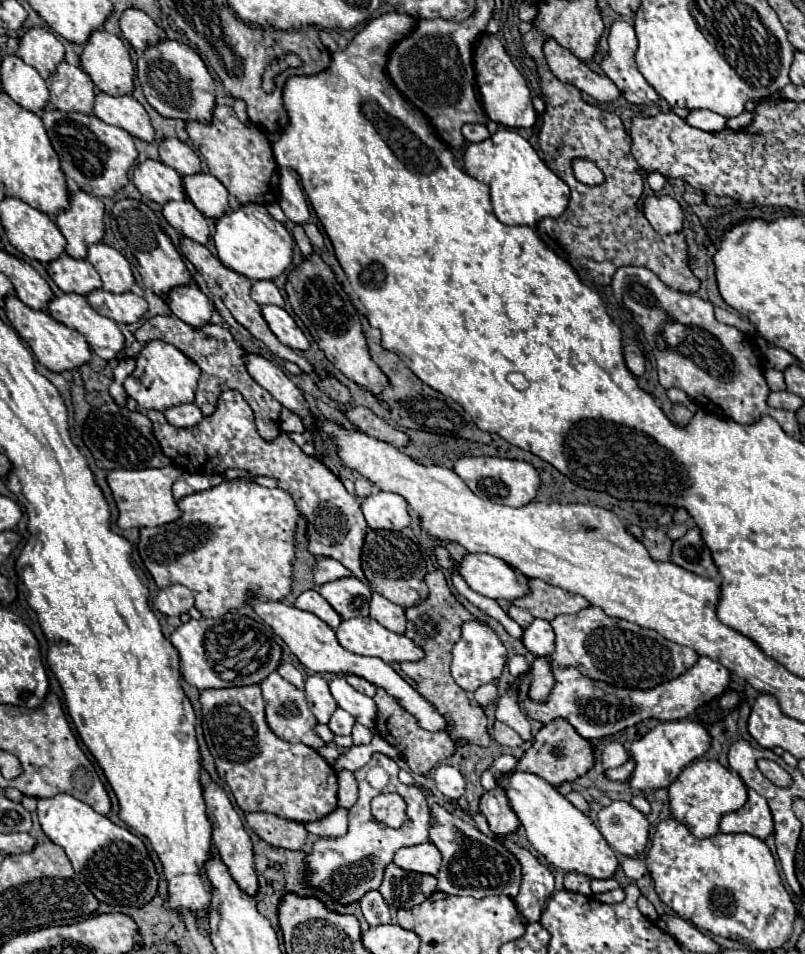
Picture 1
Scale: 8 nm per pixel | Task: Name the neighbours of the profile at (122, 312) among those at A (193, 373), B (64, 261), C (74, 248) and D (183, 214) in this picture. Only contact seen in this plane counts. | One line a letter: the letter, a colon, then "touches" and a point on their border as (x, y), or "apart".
A: apart
B: touches (94, 289)
C: apart
D: apart

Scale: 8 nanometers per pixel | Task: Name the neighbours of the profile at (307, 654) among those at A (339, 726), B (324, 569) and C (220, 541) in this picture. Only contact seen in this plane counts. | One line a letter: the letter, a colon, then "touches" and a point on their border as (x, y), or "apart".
A: apart
B: apart
C: touches (263, 598)

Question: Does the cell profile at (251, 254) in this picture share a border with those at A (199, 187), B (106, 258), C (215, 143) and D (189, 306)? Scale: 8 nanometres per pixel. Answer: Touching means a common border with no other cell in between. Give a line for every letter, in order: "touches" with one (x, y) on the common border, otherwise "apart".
A: touches (222, 214)
B: apart
C: touches (249, 202)
D: apart

